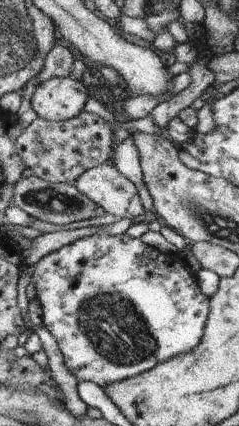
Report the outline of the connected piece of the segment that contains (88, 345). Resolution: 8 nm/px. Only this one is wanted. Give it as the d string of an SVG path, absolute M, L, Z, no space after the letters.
M97 232L89 237L79 238L73 244L67 244L47 256L43 256L39 262L34 265L34 272L31 282L34 283L36 291L36 299L39 300L42 308L43 325L49 334L55 338L63 354L65 366L77 380L89 380L101 388L112 385L115 382L127 380L127 378L136 377L138 374L151 370L154 366L161 362L177 356L177 354L185 354L189 350L193 350L203 336L206 320L210 310L210 298L207 298L201 292L195 274L190 270L188 265L180 253L165 254L159 249L152 247L140 240L140 238L129 237L127 233L112 235L108 232Z

